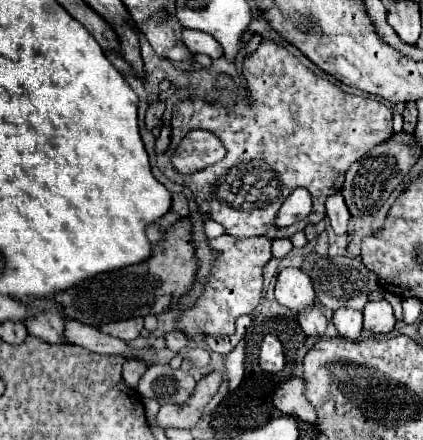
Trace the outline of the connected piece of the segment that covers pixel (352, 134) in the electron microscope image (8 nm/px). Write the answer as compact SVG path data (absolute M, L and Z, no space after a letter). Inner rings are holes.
M262 40L256 52L252 52L244 60L244 74L250 88L250 100L230 104L230 110L226 110L226 106L220 102L224 96L234 96L234 84L228 76L218 76L218 94L214 96L212 104L200 98L176 104L172 116L172 142L166 152L158 154L156 162L164 176L172 182L188 182L188 188L194 192L200 210L206 212L218 224L222 224L230 236L266 236L270 240L290 238L298 230L304 230L306 224L320 222L326 216L324 200L342 188L346 170L366 152L370 152L370 148L392 136L392 110L380 104L378 100L344 92L336 84L316 76L294 54L290 54L284 46L276 44L274 40ZM193 129L204 129L218 136L226 148L226 158L206 170L184 176L174 170L174 166L170 164L170 156L174 152L174 146L186 136L188 130ZM300 186L312 194L314 210L310 212L310 216L292 226L276 226L276 214L282 202L294 188Z

